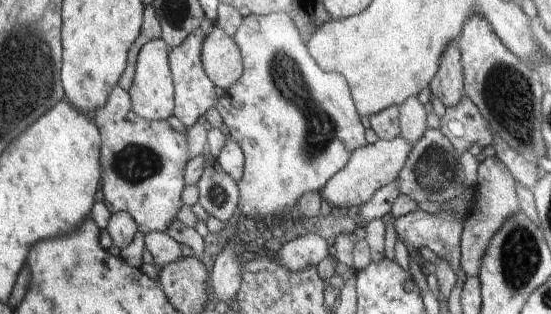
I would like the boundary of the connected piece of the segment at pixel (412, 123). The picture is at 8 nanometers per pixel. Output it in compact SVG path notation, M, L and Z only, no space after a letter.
M417 95L408 97L399 107L400 134L407 143L417 145L428 130L425 106L419 102Z

